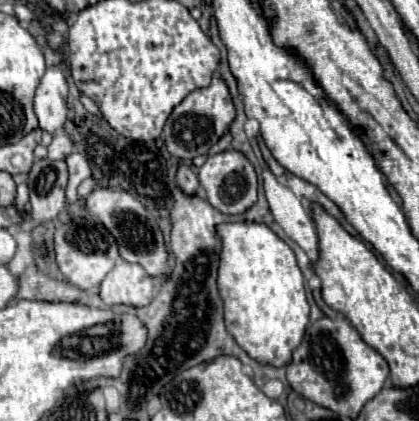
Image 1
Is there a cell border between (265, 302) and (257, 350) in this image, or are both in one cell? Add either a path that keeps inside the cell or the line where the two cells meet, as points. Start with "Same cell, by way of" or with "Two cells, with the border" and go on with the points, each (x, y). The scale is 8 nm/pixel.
Same cell, by way of (276, 331), (266, 350)

